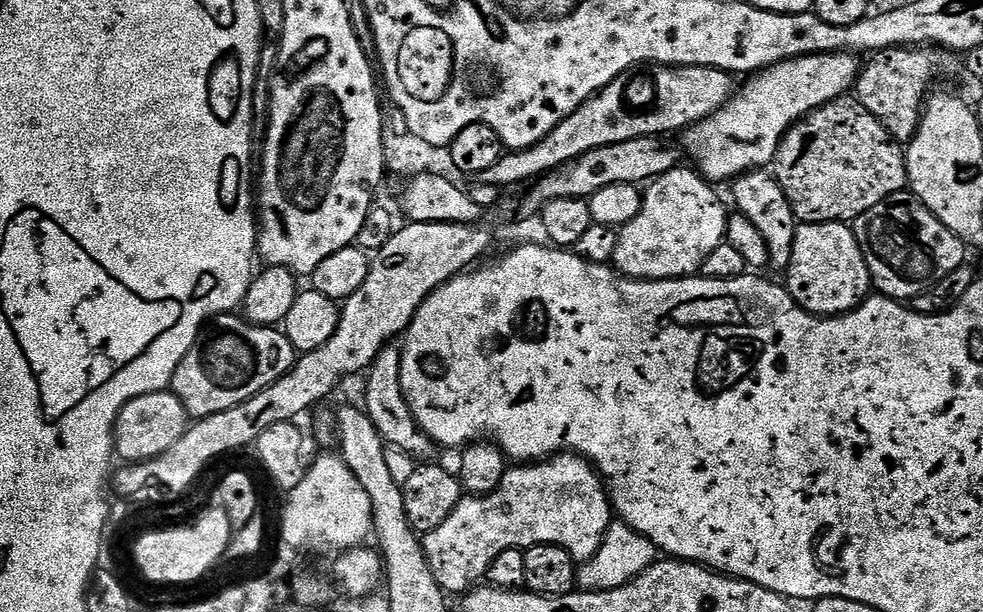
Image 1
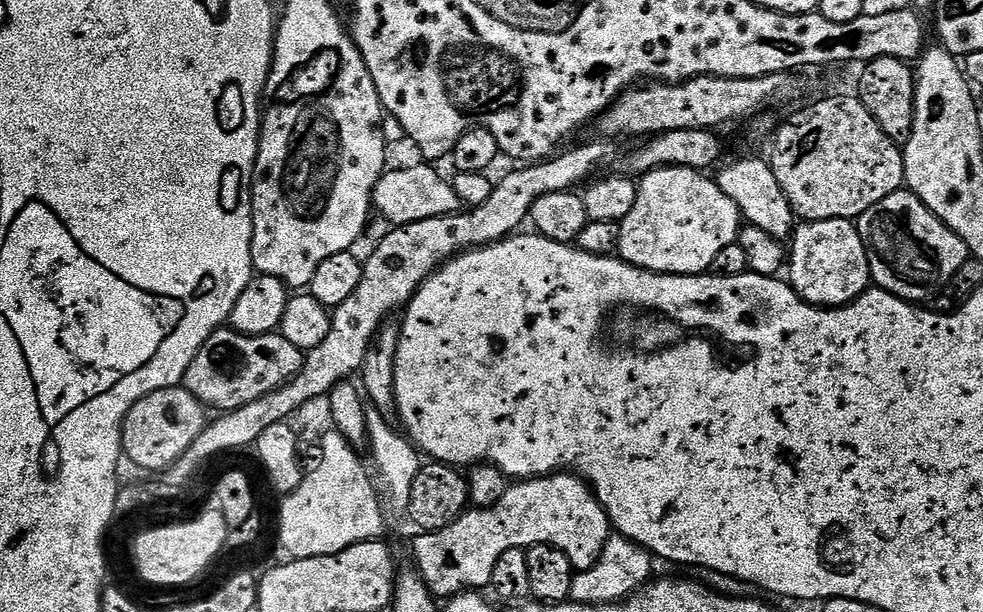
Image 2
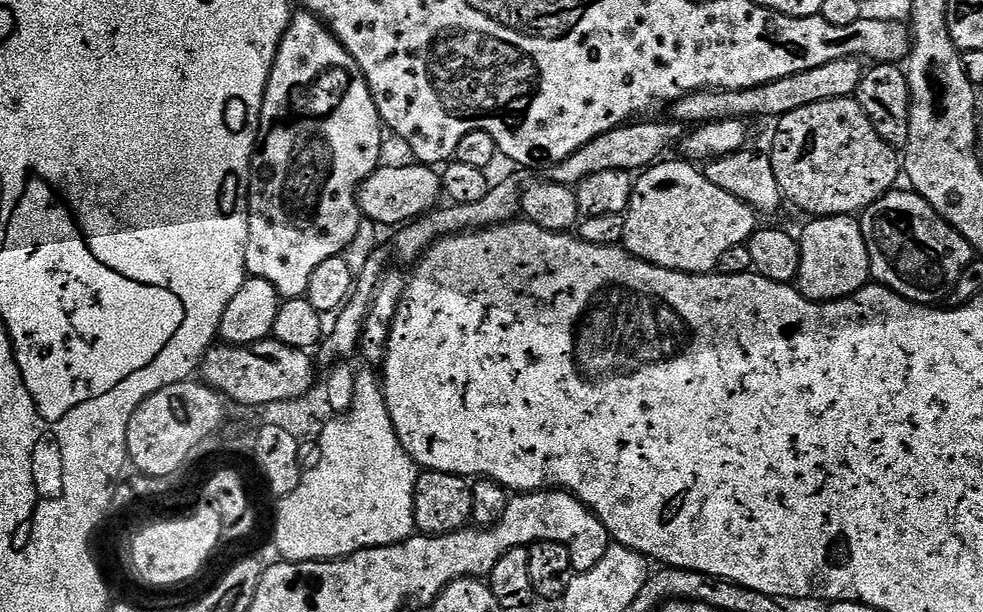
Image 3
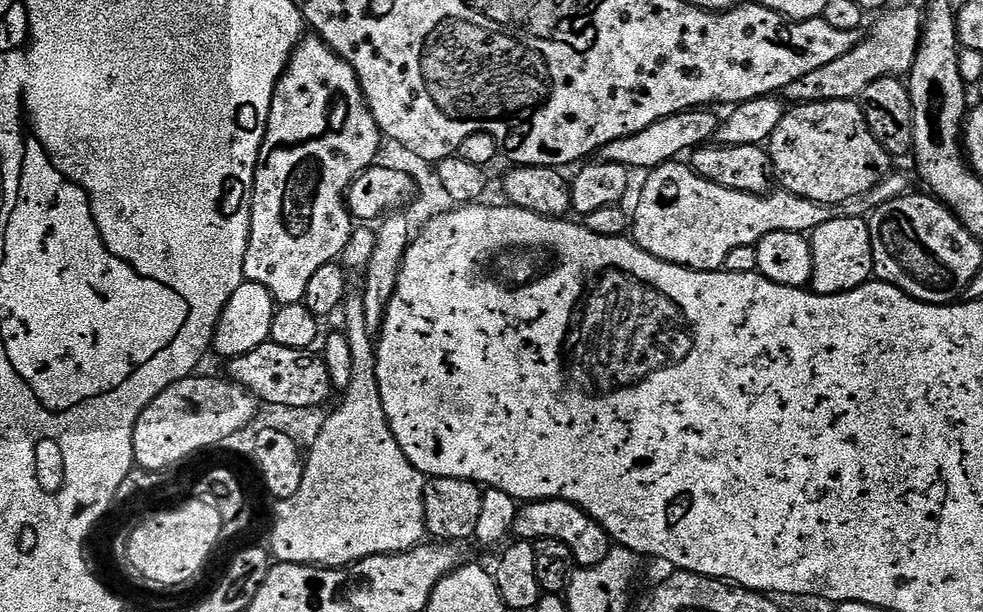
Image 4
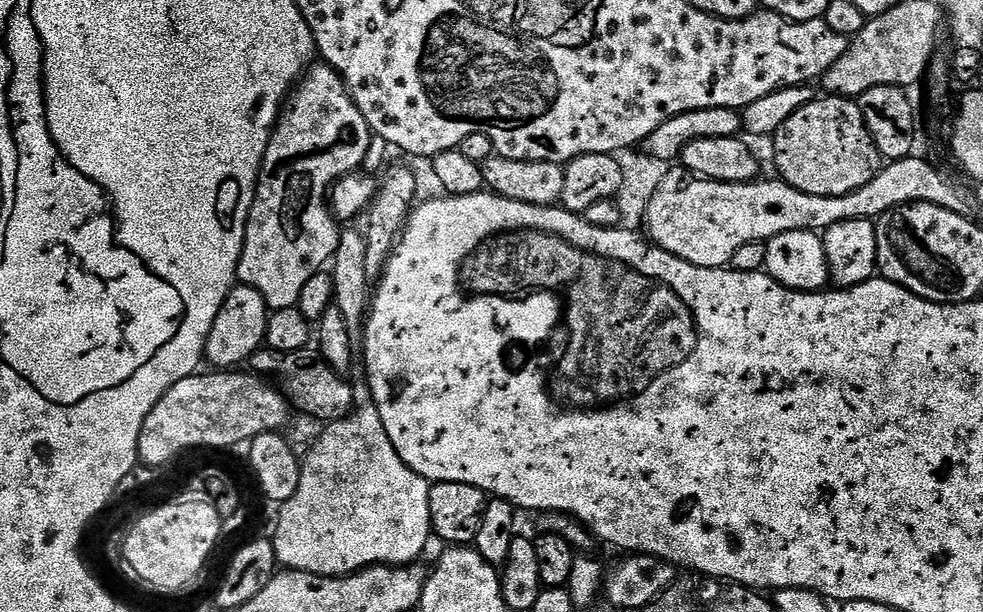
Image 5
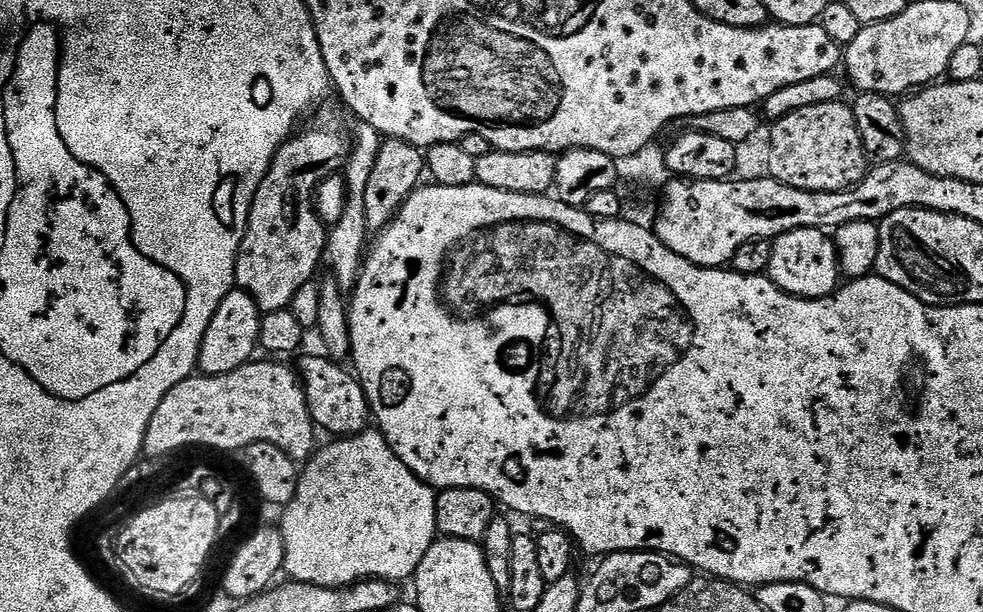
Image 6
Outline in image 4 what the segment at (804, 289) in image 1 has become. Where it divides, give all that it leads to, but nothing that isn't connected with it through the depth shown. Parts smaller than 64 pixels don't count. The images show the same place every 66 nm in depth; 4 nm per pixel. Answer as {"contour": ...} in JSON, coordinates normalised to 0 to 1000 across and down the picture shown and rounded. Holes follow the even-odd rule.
{"contour":[[[852,350],[830,371],[824,382],[823,399],[826,418],[825,472],[834,484],[847,484],[864,477],[882,462],[890,438],[888,402],[885,395],[883,361],[876,353]]]}

